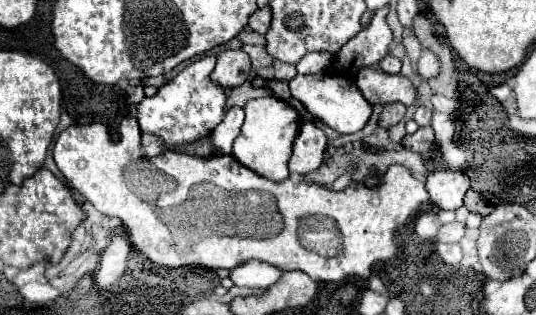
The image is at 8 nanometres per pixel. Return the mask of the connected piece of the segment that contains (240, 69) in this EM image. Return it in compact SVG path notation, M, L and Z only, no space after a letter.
M228 49L218 53L218 63L212 71L212 81L220 83L222 87L238 87L242 85L252 71L252 61L242 49Z

